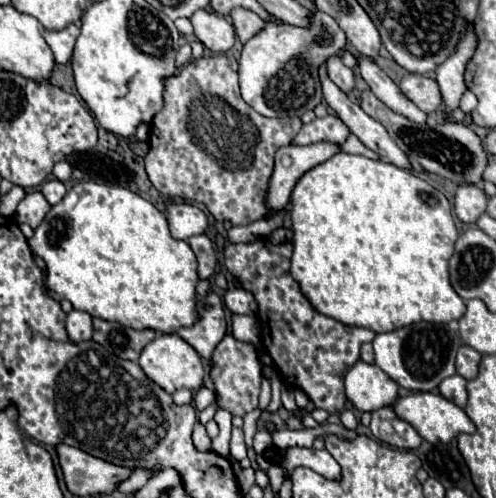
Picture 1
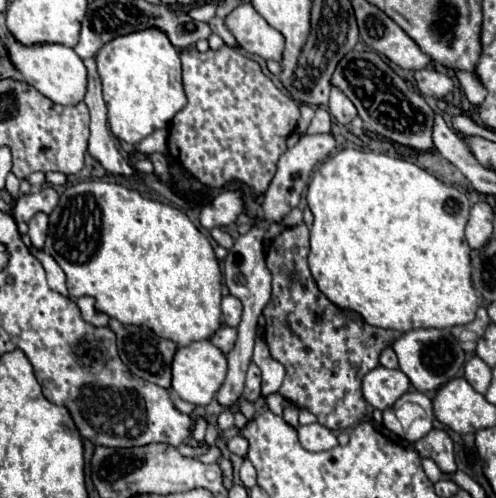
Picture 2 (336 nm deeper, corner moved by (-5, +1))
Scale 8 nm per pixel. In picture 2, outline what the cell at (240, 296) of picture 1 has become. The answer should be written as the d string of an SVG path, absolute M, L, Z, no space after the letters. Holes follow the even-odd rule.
M234 296L222 298L222 320L224 320L224 324L238 326L240 316L242 316L242 304L240 304L240 300L234 298Z

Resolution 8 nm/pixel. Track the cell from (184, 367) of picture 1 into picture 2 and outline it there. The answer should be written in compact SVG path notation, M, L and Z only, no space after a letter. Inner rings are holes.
M198 340L190 346L182 346L176 350L172 360L172 390L186 402L196 406L206 406L212 402L220 384L226 376L226 356L210 342Z

